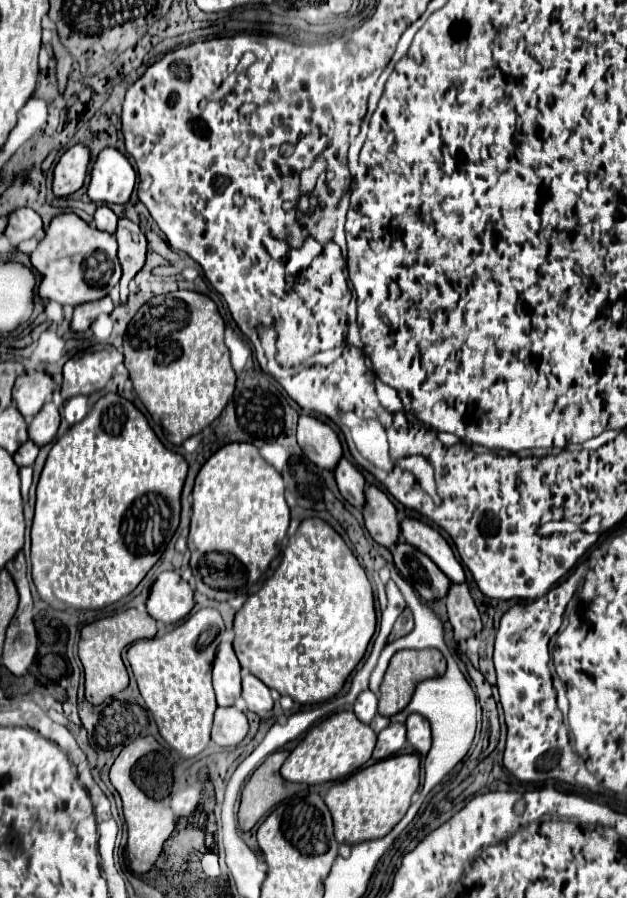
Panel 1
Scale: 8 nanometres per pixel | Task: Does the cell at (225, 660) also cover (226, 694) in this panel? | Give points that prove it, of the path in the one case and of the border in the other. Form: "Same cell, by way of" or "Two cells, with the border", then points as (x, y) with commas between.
Same cell, by way of (227, 677)

